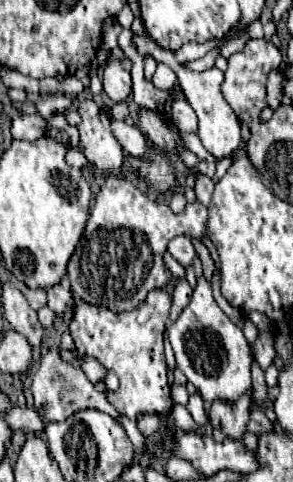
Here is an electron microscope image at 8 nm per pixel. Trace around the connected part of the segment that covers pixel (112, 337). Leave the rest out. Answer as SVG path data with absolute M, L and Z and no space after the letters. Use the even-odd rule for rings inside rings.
M154 289L148 293L146 301L138 309L116 313L90 305L86 301L76 301L72 307L70 335L76 347L100 361L108 371L116 373L120 385L116 391L106 391L106 399L116 407L118 413L138 419L140 413L168 415L172 411L170 385L166 379L166 361L164 361L164 327L168 321L172 305L172 295L166 289Z

